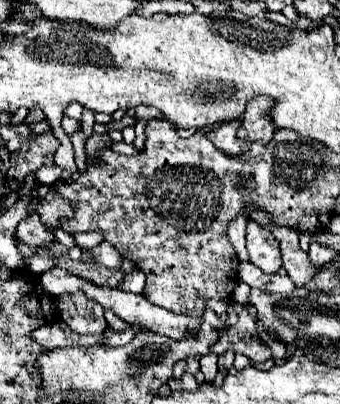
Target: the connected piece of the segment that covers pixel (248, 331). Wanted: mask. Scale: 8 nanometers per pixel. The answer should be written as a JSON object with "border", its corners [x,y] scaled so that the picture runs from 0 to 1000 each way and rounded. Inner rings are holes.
{"border":[[[688,745],[682,760],[700,782],[694,807],[676,807],[676,812],[653,817],[647,822],[647,847],[629,851],[618,866],[629,876],[653,876],[665,866],[688,866],[688,871],[706,871],[706,876],[729,881],[753,901],[794,891],[800,886],[800,866],[765,837],[747,787],[729,777],[724,760],[700,752],[700,748]]]}

